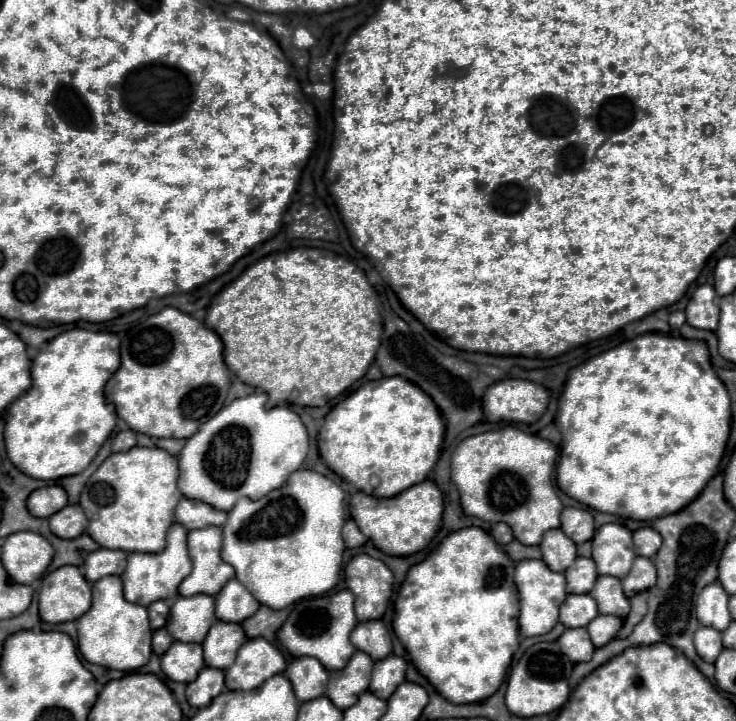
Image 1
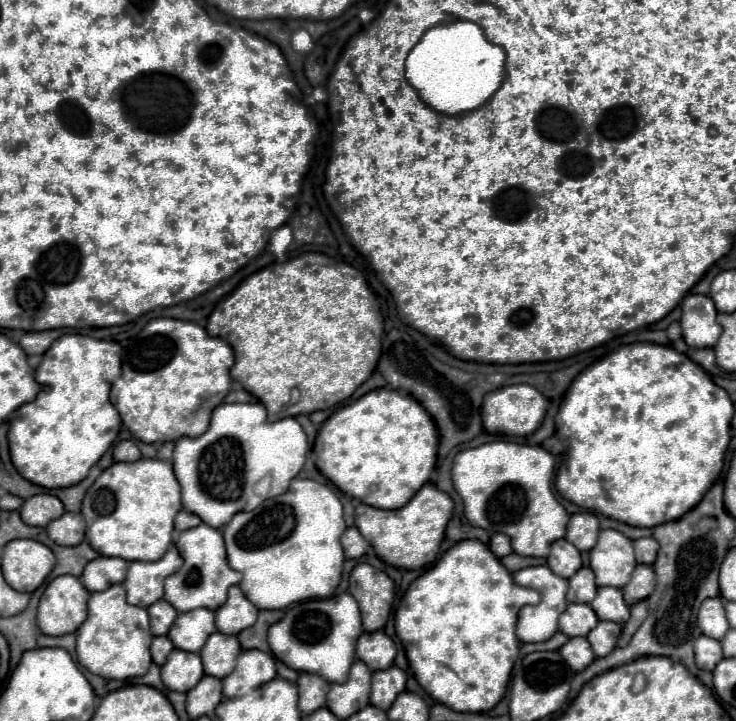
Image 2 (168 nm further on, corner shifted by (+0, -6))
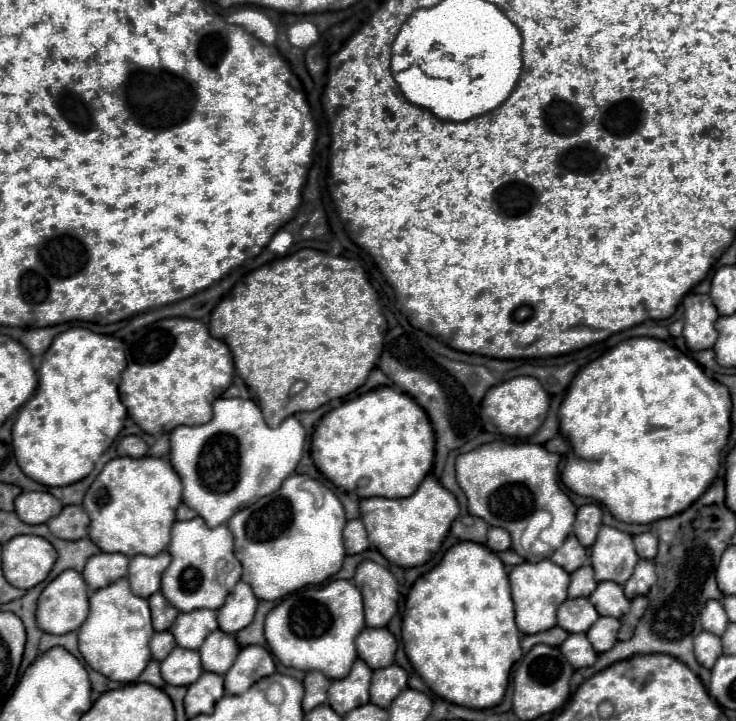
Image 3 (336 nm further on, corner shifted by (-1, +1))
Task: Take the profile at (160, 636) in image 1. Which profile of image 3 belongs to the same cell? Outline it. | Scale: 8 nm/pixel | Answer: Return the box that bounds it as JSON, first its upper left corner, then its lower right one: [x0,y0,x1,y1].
[150,632,176,662]

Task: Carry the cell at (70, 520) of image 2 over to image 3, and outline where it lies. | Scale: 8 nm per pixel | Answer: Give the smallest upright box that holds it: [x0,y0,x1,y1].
[48,506,90,540]

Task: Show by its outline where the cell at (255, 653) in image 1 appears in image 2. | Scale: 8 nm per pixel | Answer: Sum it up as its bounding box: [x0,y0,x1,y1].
[223,649,275,699]

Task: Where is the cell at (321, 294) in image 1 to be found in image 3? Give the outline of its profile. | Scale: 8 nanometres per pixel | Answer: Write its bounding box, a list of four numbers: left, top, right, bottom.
[210,248,388,426]

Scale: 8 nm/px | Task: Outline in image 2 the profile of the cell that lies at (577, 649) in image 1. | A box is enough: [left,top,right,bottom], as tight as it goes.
[559,637,595,673]

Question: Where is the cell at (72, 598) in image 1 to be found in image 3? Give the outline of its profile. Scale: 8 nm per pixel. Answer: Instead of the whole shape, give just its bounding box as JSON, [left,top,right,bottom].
[36,570,88,634]

